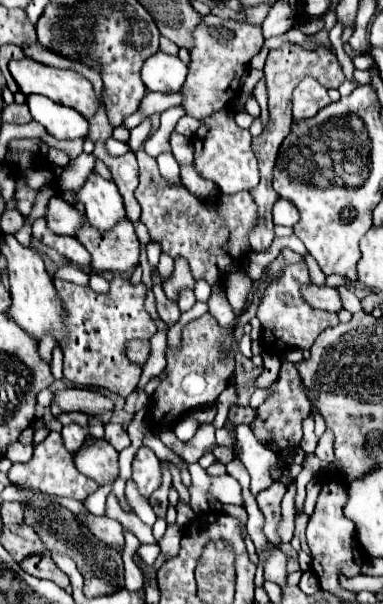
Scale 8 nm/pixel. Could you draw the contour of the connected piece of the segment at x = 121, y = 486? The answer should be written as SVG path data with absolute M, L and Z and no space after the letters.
M118 477L113 484L112 493L114 493L118 498L122 510L124 510L124 512L128 512L128 514L132 514L132 508L128 506L125 500L125 486L126 481L121 477Z

